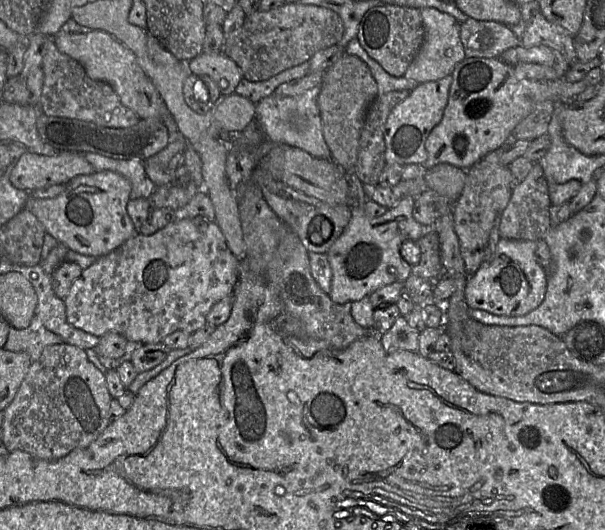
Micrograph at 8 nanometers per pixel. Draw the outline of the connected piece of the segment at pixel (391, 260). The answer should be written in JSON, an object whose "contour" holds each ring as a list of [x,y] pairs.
{"contour":[[[354,168],[346,171],[346,178],[351,219],[327,252],[332,270],[331,290],[328,295],[336,304],[358,301],[386,285],[404,282],[411,275],[412,269],[412,265],[404,259],[404,252],[409,254],[414,250],[418,254],[419,246],[415,242],[426,233],[426,227],[412,215],[415,197],[406,196],[383,215],[368,217],[364,211],[368,198]]]}

